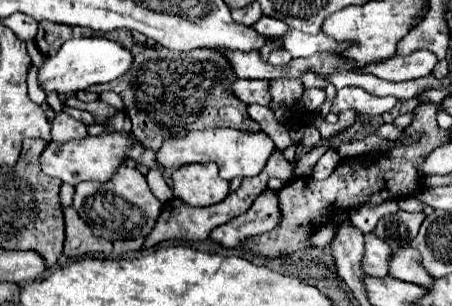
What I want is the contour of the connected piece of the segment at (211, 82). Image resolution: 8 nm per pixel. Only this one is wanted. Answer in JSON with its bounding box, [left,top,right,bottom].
[35,21,259,151]

